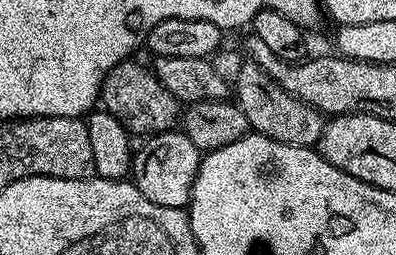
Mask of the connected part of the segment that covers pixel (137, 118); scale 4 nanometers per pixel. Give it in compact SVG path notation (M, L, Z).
M133 57L123 59L107 73L107 77L101 82L100 106L110 111L125 126L125 130L134 136L148 137L158 131L176 128L179 123L177 99L159 82L150 68L148 71L135 60Z

